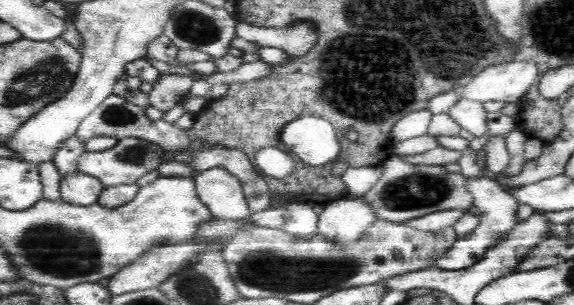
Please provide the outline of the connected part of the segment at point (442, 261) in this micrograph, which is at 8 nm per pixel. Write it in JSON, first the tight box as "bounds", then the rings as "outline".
{"bounds":[435,176,520,271],"outline":[[[484,176],[468,178],[466,188],[468,188],[468,192],[474,197],[473,206],[480,211],[480,226],[474,229],[474,233],[470,233],[470,235],[466,235],[466,237],[457,237],[454,245],[452,245],[444,255],[436,259],[435,265],[438,266],[439,269],[446,271],[467,269],[467,267],[479,262],[492,246],[503,241],[504,238],[507,238],[507,235],[510,234],[513,227],[518,224],[517,211],[520,206],[519,201],[496,181]]]}

